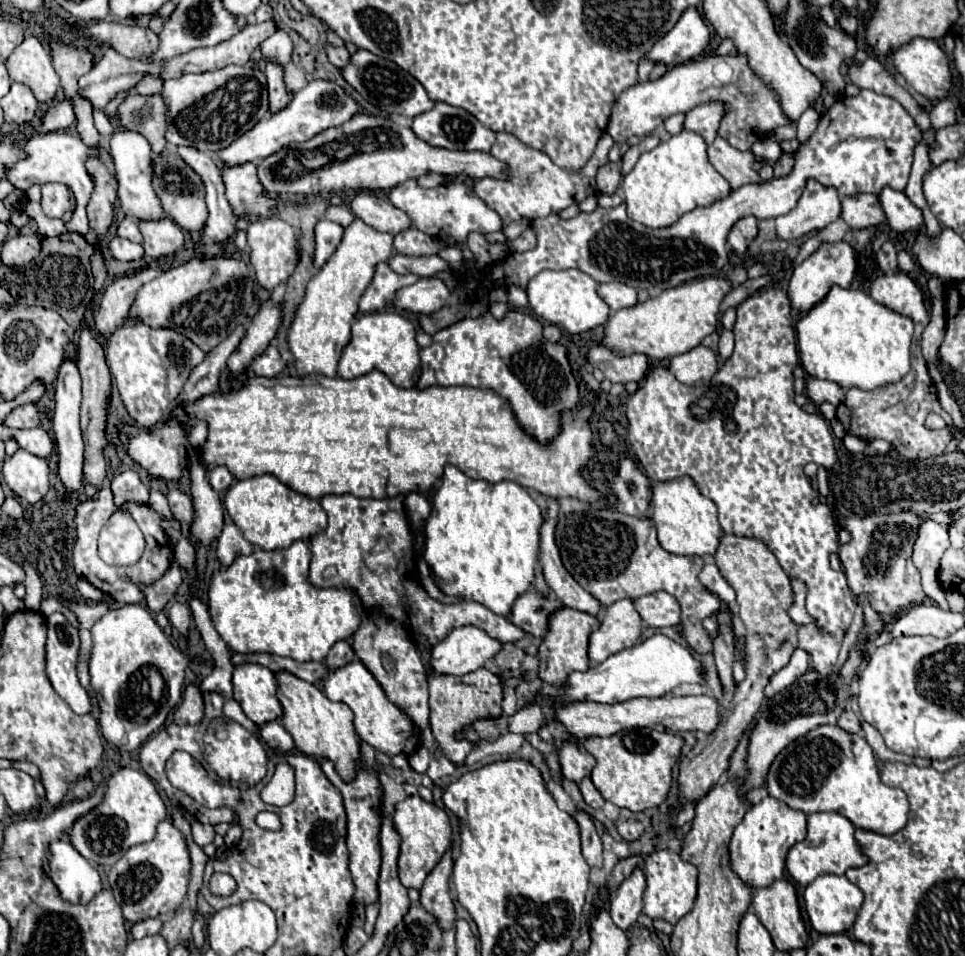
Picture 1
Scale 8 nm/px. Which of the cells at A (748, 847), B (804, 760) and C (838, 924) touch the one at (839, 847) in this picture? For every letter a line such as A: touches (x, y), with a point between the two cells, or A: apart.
A: touches (795, 843)
B: touches (837, 813)
C: touches (825, 873)

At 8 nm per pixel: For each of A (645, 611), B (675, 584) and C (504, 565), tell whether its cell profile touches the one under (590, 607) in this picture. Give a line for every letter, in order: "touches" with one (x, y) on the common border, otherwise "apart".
A: apart
B: touches (568, 571)
C: touches (539, 541)

